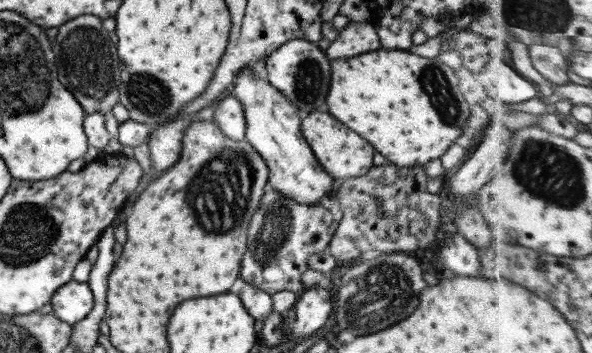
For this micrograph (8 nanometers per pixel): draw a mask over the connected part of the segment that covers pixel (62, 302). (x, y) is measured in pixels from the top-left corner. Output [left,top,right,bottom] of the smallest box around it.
[51,279,93,325]

